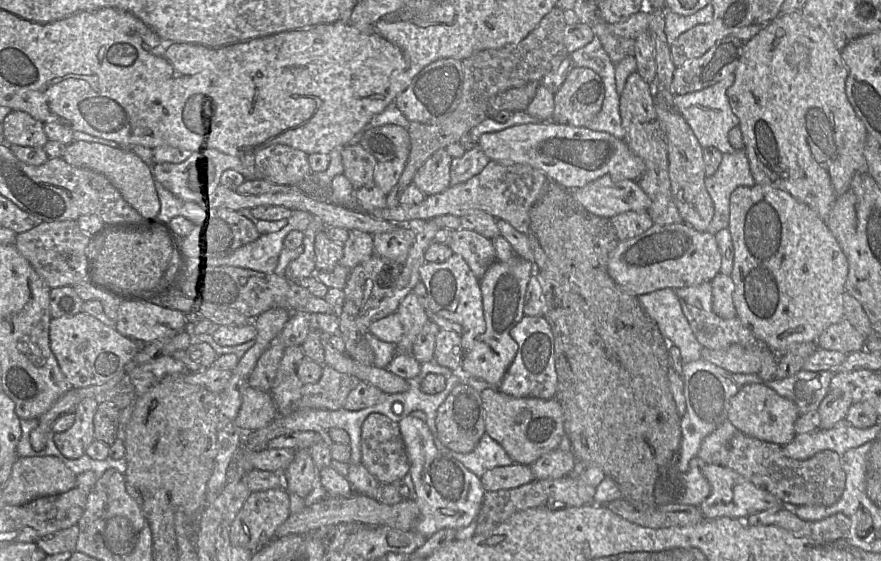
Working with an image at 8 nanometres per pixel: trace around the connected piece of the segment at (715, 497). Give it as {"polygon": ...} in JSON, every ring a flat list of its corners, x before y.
{"polygon":[[705,464,702,473,710,484,710,494,699,506,705,519,730,517,745,521,751,514,776,510,784,504,767,491,755,486,734,470,718,464]]}

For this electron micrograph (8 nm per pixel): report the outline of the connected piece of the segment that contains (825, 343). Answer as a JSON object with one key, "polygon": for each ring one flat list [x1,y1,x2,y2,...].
{"polygon":[[844,318,826,328,817,343,819,349,839,351,848,355,865,348,865,337]]}

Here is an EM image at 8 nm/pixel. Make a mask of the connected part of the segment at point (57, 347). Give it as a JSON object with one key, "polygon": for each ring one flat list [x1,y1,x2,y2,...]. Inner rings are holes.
{"polygon":[[81,311,70,317,52,318,50,322,50,347,55,354,58,364,64,376,71,384,72,388,101,385,124,372,124,368,129,364,137,352,142,348,143,342,136,342,120,334,115,327,108,326,96,317]]}

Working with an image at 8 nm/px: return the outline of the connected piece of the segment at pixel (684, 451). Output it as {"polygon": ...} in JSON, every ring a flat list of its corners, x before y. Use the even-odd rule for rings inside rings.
{"polygon":[[702,358,683,364,681,377,684,382,686,412,681,417,682,439,676,469,685,473,690,461,697,457,703,440,728,420,730,400,745,385,761,383,758,374,730,373]]}

